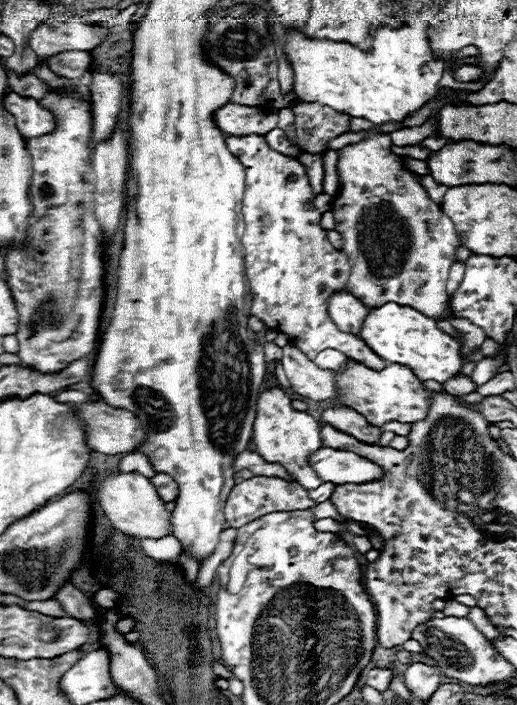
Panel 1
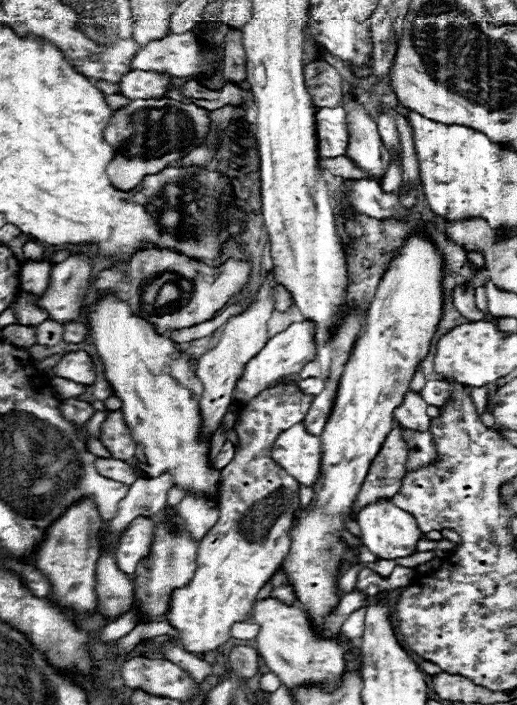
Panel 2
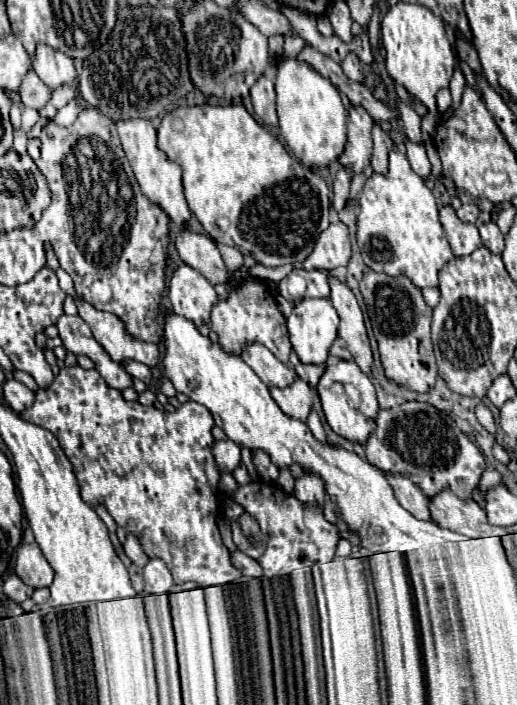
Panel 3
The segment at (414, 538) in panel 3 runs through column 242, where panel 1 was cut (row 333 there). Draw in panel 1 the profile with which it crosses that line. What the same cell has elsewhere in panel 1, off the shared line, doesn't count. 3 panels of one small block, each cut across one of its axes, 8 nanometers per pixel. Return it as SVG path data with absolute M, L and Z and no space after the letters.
M394 302L384 304L382 308L370 310L368 318L362 326L362 340L386 362L396 362L402 366L412 368L412 372L420 380L436 380L446 382L452 376L462 372L462 354L460 354L460 342L442 332L436 322L422 312L410 308L410 306L398 306Z

